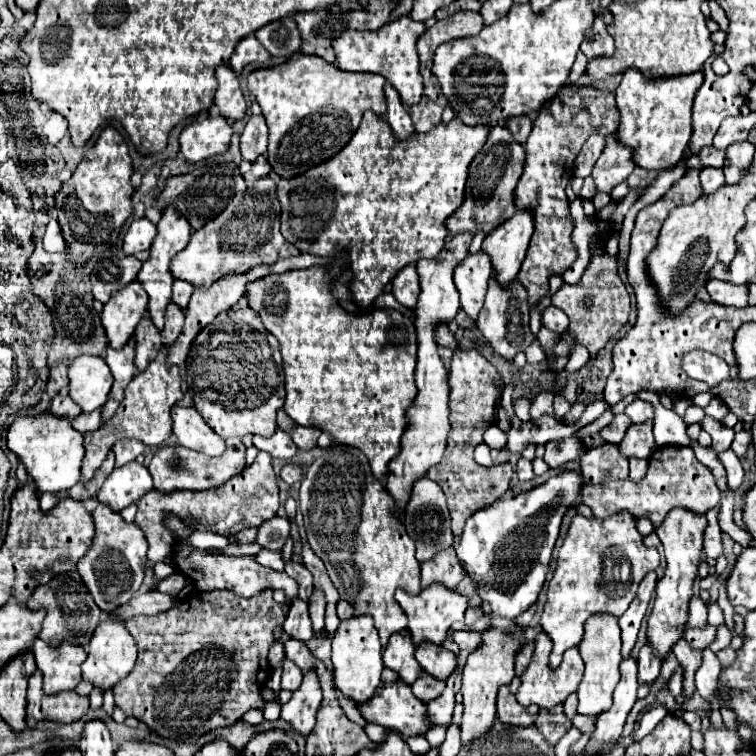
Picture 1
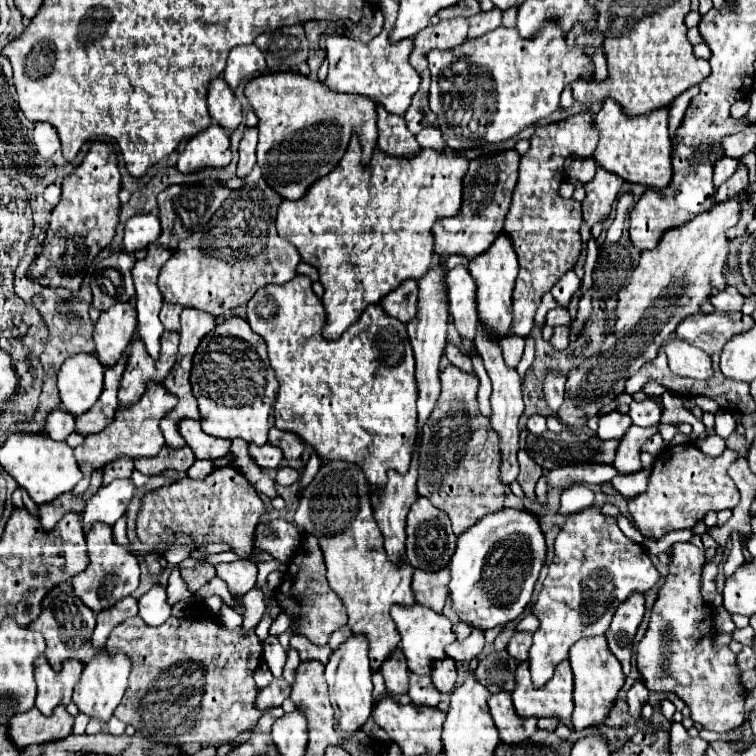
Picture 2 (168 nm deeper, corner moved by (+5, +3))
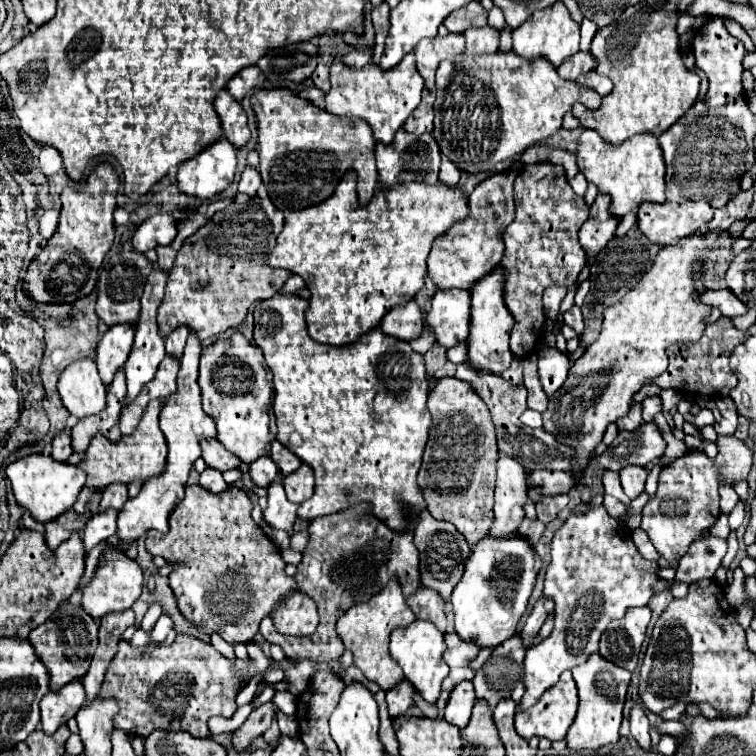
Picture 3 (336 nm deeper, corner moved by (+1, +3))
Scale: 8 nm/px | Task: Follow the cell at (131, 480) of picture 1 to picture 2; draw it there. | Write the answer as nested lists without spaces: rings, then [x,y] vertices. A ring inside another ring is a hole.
[[[115,479],[111,485],[101,487],[89,501],[83,513],[83,531],[87,533],[93,523],[115,525],[115,521],[127,511],[127,505],[133,497],[131,479]]]

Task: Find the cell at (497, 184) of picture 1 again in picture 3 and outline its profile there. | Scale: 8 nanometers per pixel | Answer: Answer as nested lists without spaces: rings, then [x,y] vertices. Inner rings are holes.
[[[515,169],[495,173],[481,181],[469,197],[469,215],[455,223],[447,233],[439,235],[433,243],[433,249],[427,259],[429,277],[439,289],[471,289],[477,279],[493,271],[503,255],[503,229],[515,217],[513,201],[513,181],[517,177]]]

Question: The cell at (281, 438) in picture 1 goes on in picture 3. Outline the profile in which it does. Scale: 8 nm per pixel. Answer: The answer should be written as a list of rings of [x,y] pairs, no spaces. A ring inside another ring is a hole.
[[[269,455],[257,459],[255,463],[249,465],[251,479],[253,479],[255,485],[259,485],[259,487],[265,487],[265,485],[273,483],[273,481],[277,479],[277,471],[279,471],[279,469],[277,469],[275,461],[273,461]]]

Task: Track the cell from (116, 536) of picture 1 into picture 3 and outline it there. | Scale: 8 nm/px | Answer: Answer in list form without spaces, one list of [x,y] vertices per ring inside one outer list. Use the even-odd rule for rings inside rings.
[[[107,545],[103,549],[103,553],[99,555],[97,571],[95,571],[91,583],[81,589],[81,593],[83,593],[81,605],[85,607],[85,611],[89,611],[89,615],[93,615],[93,619],[99,621],[107,613],[129,609],[139,599],[141,589],[143,589],[143,571],[137,565],[137,561],[131,561],[125,553],[121,553],[113,545]]]

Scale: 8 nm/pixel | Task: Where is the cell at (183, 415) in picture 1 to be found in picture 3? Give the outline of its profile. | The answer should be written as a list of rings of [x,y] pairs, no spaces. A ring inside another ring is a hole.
[[[201,439],[199,443],[201,443],[205,463],[219,471],[233,469],[241,463],[241,459],[237,459],[237,455],[233,455],[231,451],[225,451],[225,447],[221,447],[221,443],[217,439]]]

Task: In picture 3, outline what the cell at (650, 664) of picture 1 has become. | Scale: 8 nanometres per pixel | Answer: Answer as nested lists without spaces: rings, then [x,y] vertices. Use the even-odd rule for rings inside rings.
[[[635,703],[633,709],[631,709],[631,715],[629,715],[629,723],[631,723],[631,735],[637,739],[637,743],[643,747],[643,749],[649,749],[651,747],[651,737],[649,737],[649,719],[645,715],[645,709]]]

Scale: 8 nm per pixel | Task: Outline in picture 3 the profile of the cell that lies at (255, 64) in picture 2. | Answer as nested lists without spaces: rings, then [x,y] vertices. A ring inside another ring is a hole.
[[[249,65],[249,67],[241,69],[241,73],[237,73],[237,75],[227,83],[227,89],[229,89],[229,93],[231,93],[237,101],[241,101],[247,93],[259,89],[259,87],[263,85],[263,81],[265,81],[263,71],[261,71],[257,65]]]

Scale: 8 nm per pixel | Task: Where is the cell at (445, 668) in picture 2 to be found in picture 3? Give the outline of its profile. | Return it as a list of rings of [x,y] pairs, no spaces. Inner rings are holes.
[[[461,681],[453,687],[451,695],[449,695],[449,701],[445,705],[445,711],[443,711],[443,719],[457,725],[459,729],[465,727],[465,723],[469,721],[469,715],[471,715],[471,707],[475,703],[475,689],[473,689],[473,683],[471,681]]]

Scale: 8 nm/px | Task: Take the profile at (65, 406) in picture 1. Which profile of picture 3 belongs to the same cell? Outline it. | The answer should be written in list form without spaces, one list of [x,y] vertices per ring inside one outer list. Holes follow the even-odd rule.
[[[61,431],[59,435],[55,435],[53,439],[53,451],[51,457],[55,457],[57,461],[67,461],[67,457],[73,453],[71,447],[71,435],[67,431]]]

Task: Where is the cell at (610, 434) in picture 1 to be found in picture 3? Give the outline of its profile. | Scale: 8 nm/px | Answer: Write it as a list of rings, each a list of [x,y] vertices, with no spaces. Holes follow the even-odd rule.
[[[633,405],[625,417],[617,419],[617,427],[621,431],[623,429],[625,431],[635,431],[635,429],[641,427],[641,423],[643,423],[643,419],[641,419],[641,405]]]

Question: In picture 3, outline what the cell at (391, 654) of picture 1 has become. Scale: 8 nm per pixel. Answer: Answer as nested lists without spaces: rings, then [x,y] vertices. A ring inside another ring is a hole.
[[[403,679],[399,685],[395,685],[391,691],[387,691],[387,705],[389,705],[389,715],[399,717],[405,715],[405,711],[413,705],[413,695],[415,687],[409,685],[407,679]]]

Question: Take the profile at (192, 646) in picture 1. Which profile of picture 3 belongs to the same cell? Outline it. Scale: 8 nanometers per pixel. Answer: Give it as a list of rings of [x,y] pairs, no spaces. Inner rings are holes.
[[[179,633],[177,639],[175,639],[171,645],[147,645],[145,649],[143,649],[143,647],[135,647],[133,643],[121,639],[121,641],[119,641],[119,651],[117,651],[117,655],[113,657],[113,661],[109,663],[109,669],[107,669],[107,673],[105,673],[105,681],[103,681],[101,693],[103,693],[103,695],[113,695],[113,697],[119,699],[121,711],[119,711],[117,719],[113,721],[117,729],[123,729],[123,731],[127,731],[127,733],[139,733],[141,737],[149,737],[155,729],[161,729],[161,731],[187,731],[187,733],[191,733],[193,737],[209,737],[207,721],[209,721],[211,717],[221,715],[221,717],[225,717],[225,719],[229,719],[229,717],[233,717],[233,713],[237,711],[237,701],[235,701],[235,697],[237,697],[237,693],[239,693],[239,687],[243,685],[243,677],[241,677],[241,675],[239,675],[239,677],[233,675],[233,667],[235,667],[235,669],[249,669],[251,665],[253,665],[253,659],[251,659],[251,657],[247,657],[247,659],[237,659],[237,657],[235,657],[235,659],[227,659],[227,657],[223,657],[219,651],[215,651],[215,647],[213,647],[211,643],[205,643],[205,641],[201,641],[201,639],[193,637],[193,635],[187,635],[187,633]]]

